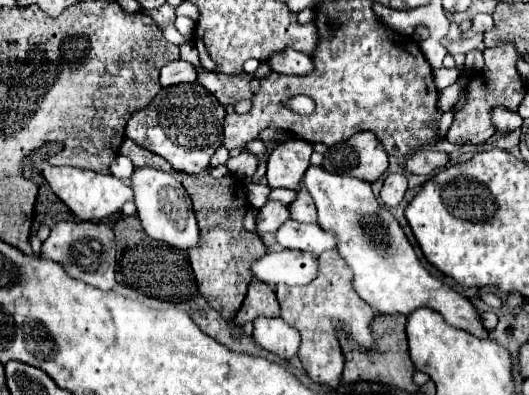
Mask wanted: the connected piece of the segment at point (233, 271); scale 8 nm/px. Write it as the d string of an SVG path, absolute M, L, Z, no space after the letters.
M126 138L122 142L120 154L128 156L136 168L152 166L152 168L158 168L162 172L172 174L176 180L182 182L182 186L186 188L186 192L192 198L198 228L200 228L200 242L196 244L196 248L188 250L190 266L194 270L198 290L214 310L218 310L228 322L232 322L236 310L240 308L240 304L246 296L246 288L252 282L250 264L256 262L256 258L266 254L266 246L260 240L260 236L256 236L244 228L244 214L250 208L250 202L244 196L246 194L244 180L238 176L232 176L232 174L228 174L230 178L226 176L226 178L216 180L210 174L190 176L184 172L176 172L162 156L140 148L130 138Z

